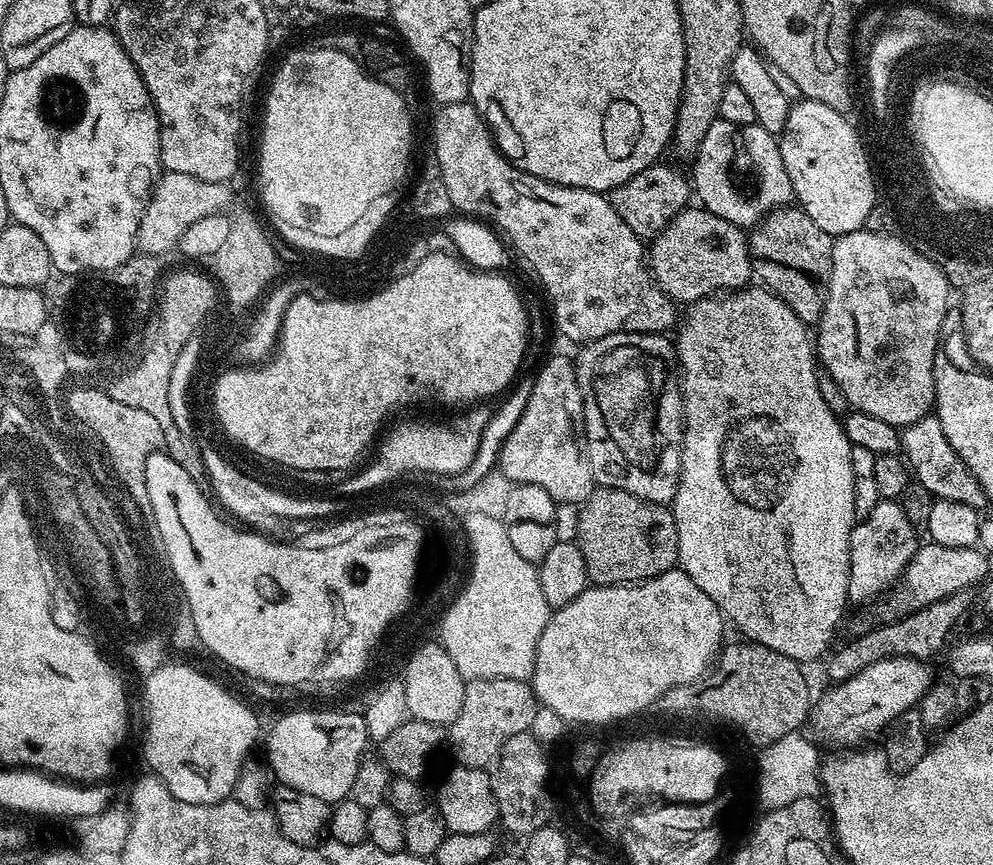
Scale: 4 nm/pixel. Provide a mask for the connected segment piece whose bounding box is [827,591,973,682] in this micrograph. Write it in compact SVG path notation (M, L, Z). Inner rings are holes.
M971 591L956 592L953 596L934 602L922 610L911 612L908 616L902 616L899 620L881 623L879 625L881 628L872 628L869 632L862 633L857 640L842 645L840 649L837 647L827 657L827 660L829 659L829 681L849 680L860 670L866 670L868 666L874 666L874 662L885 660L891 656L912 656L916 660L931 661L933 659L931 656L944 643L946 643L945 645L949 643L948 635L951 634L952 627L963 618L964 611L971 606L972 595Z

